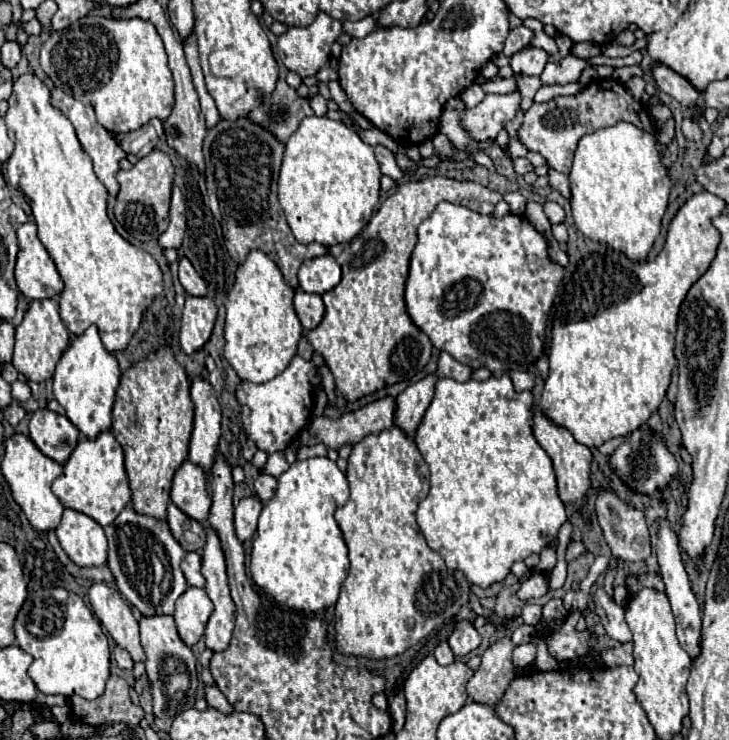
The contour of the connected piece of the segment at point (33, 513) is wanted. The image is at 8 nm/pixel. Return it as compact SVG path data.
M14 435L6 441L6 449L4 449L4 459L2 459L2 475L6 477L10 489L12 489L12 497L14 501L20 505L20 509L26 513L30 525L40 531L40 533L48 533L48 531L56 531L58 529L58 521L62 521L62 513L64 507L58 501L58 497L52 493L52 483L58 479L58 473L62 473L62 465L58 465L56 461L48 459L46 455L42 455L36 445L24 437L24 435Z

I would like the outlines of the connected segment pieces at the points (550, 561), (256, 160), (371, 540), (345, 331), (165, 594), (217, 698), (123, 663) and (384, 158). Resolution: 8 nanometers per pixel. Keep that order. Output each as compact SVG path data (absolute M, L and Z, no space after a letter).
M546 547L540 553L540 563L534 567L534 571L548 571L548 569L554 569L554 565L556 565L556 549Z
M240 117L236 121L220 119L204 141L206 157L206 187L212 215L224 231L226 249L236 263L242 263L252 249L262 249L280 267L286 281L298 287L298 267L304 259L322 257L328 253L324 245L302 245L294 239L284 211L278 203L278 173L284 155L284 145L256 123Z
M384 429L354 443L348 457L346 477L350 483L350 499L346 505L338 507L334 515L350 551L350 571L336 601L336 645L340 653L386 659L404 653L430 631L448 623L460 607L468 605L470 583L462 573L456 571L452 575L448 571L444 557L426 545L424 535L418 529L414 513L418 503L428 495L430 469L414 439L404 429Z
M442 175L426 177L420 181L408 181L408 183L400 185L380 205L380 209L372 215L366 229L342 251L342 255L338 257L338 263L342 267L342 281L332 291L322 295L324 305L326 305L324 319L316 329L306 333L306 339L314 347L314 351L318 351L324 357L328 369L332 371L332 375L336 379L336 389L342 391L346 401L356 401L364 395L374 393L380 387L412 379L430 361L432 343L426 337L426 333L422 333L414 325L414 321L410 319L410 315L406 311L406 301L404 301L410 257L412 257L414 245L418 241L418 235L416 235L418 225L424 219L428 219L434 213L436 205L442 201L464 205L472 211L478 211L480 215L490 215L500 199L502 199L500 193L494 193L478 183L456 181L456 179L442 177Z
M128 505L104 531L108 537L108 567L112 569L120 595L138 607L142 615L172 615L174 603L188 589L188 583L180 571L180 561L186 551L172 537L168 523L136 513Z
M206 685L206 701L210 707L220 709L222 713L230 713L232 705L226 701L226 697L220 693L220 689L216 685Z
M116 647L116 649L114 649L114 659L116 659L116 663L118 663L120 669L132 669L132 667L134 667L128 651L124 651L122 647Z
M376 145L374 149L381 173L395 181L401 179L404 176L404 172L398 167L395 157L391 156L391 151L383 145Z

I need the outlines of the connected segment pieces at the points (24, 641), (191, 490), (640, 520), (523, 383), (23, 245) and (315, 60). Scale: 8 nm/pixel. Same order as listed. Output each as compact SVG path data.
M60 587L40 589L40 591L30 593L16 617L14 633L16 633L16 645L34 657L34 663L30 665L28 675L32 677L34 685L44 695L64 695L64 697L78 695L84 699L94 699L104 693L104 687L106 687L106 681L110 675L108 639L102 633L100 621L86 607L82 597L78 597L76 593L70 593L66 589L60 589Z
M184 461L174 475L170 499L182 513L196 519L198 523L204 523L212 503L204 471L198 465Z
M598 493L596 495L596 517L602 527L604 539L616 559L624 561L644 561L650 555L650 533L644 521L644 513L640 509L630 507L626 501L622 501L616 493Z
M514 371L512 375L512 381L514 381L514 389L520 393L520 391L532 391L536 387L536 377L530 375L528 371Z
M32 221L18 227L20 251L14 271L18 289L30 301L52 299L64 289L64 281L46 247L40 243L36 229L38 227Z
M318 13L316 21L308 27L290 27L286 35L278 37L278 55L288 71L298 73L304 77L314 77L320 69L324 69L332 55L332 45L338 41L338 37L344 33L342 23L338 19L328 17L326 13Z

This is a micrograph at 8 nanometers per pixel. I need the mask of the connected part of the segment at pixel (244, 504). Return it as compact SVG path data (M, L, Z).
M258 497L242 499L234 509L234 527L240 541L252 539L258 527L258 515L262 511L262 501Z

